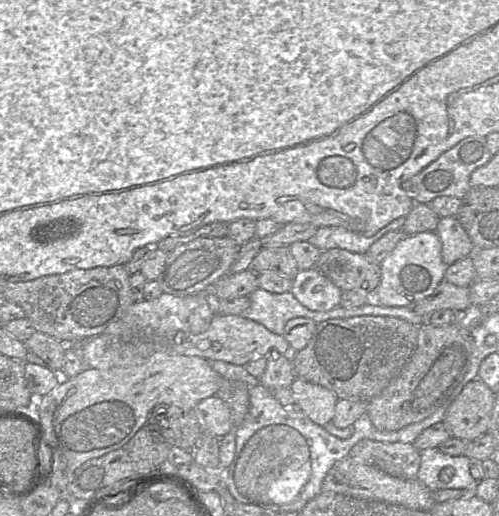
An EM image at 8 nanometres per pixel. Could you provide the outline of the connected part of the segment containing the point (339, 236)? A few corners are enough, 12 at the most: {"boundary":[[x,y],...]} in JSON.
{"boundary":[[399,217],[373,236],[339,226],[319,227],[308,240],[321,251],[340,248],[367,254],[388,232],[401,231]]}

